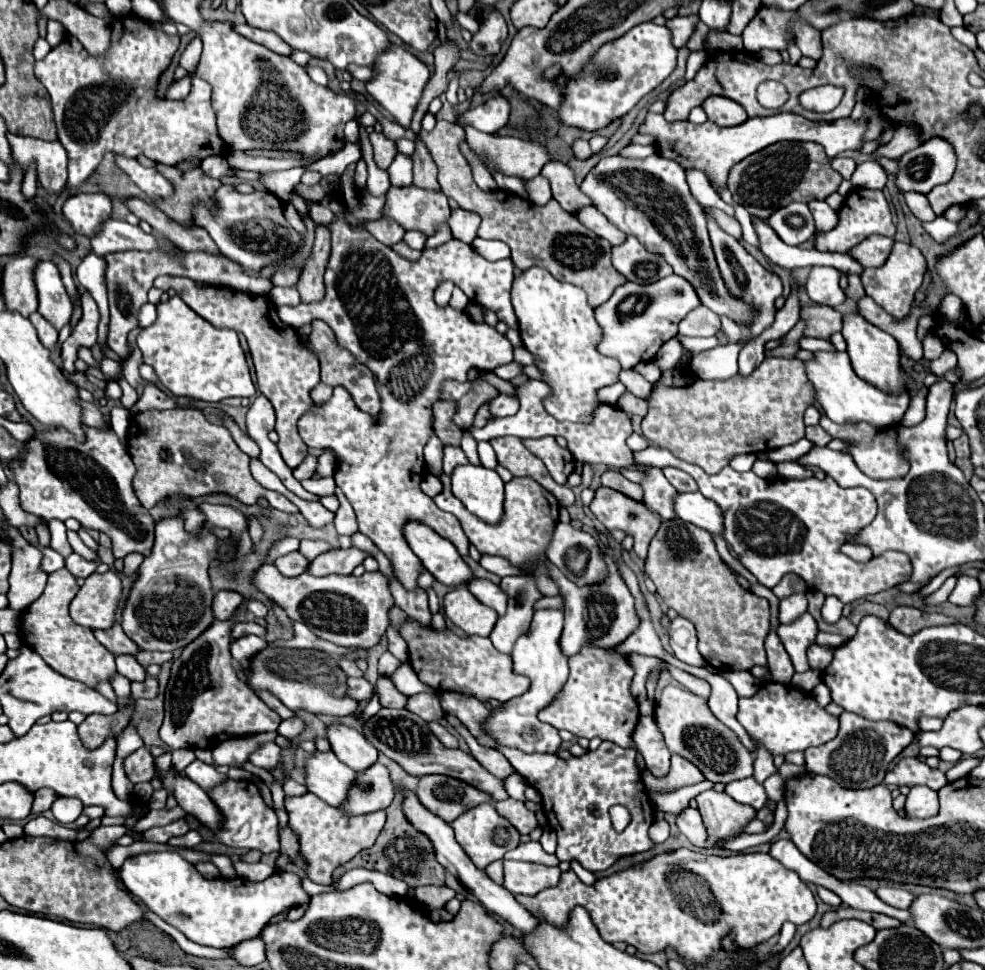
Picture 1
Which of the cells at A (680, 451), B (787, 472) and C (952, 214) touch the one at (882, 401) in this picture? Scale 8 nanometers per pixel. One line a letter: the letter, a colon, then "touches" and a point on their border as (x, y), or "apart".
A: touches (810, 382)
B: apart
C: apart

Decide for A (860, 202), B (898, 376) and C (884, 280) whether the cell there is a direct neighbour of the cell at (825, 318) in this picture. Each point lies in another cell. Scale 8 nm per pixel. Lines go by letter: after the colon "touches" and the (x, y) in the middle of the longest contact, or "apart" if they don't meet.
A: apart
B: touches (842, 323)
C: apart

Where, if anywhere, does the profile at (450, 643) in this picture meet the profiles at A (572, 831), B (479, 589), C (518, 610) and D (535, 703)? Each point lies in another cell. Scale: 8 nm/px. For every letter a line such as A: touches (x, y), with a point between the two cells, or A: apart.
A: touches (462, 692)
B: apart
C: touches (496, 648)
D: touches (517, 674)

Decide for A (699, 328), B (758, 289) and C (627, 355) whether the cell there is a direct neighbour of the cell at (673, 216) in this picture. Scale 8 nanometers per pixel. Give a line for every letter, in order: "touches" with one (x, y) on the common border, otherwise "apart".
A: touches (710, 309)
B: touches (720, 272)
C: touches (691, 284)

